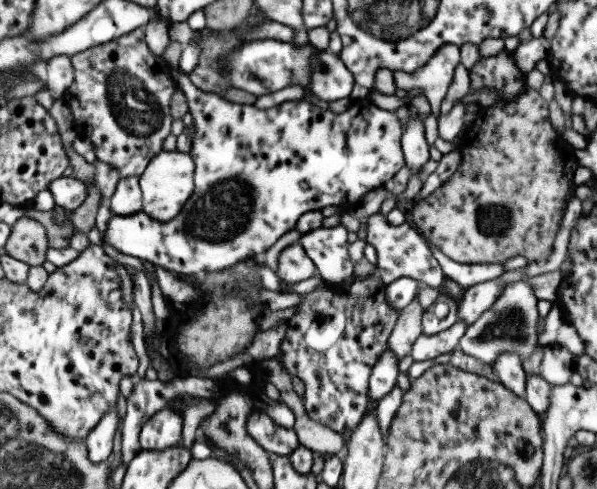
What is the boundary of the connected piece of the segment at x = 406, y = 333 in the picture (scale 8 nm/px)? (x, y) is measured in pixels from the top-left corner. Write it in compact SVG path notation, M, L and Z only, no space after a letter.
M421 282L418 289L413 294L414 298L409 305L406 305L398 315L397 323L392 329L388 339L388 347L393 350L398 357L398 361L412 352L412 345L416 339L424 333L422 330L422 315L424 312L421 307L418 295L426 284Z

